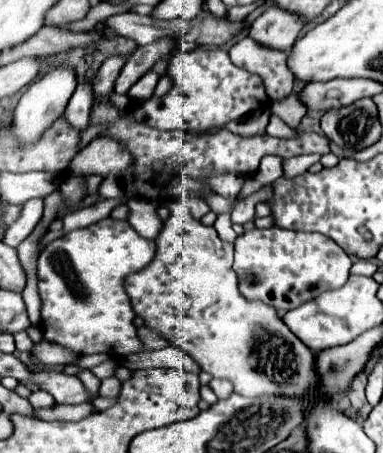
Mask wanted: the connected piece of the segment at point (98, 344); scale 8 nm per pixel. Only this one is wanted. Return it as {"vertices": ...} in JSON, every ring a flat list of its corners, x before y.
{"vertices":[[112,217,84,229,74,229,52,241,38,257,44,339,64,345,78,355,108,353,126,357,128,353,142,351,132,323,134,311,122,287,122,279,144,269,152,261,154,251,154,241,138,235,128,221,116,221]]}

